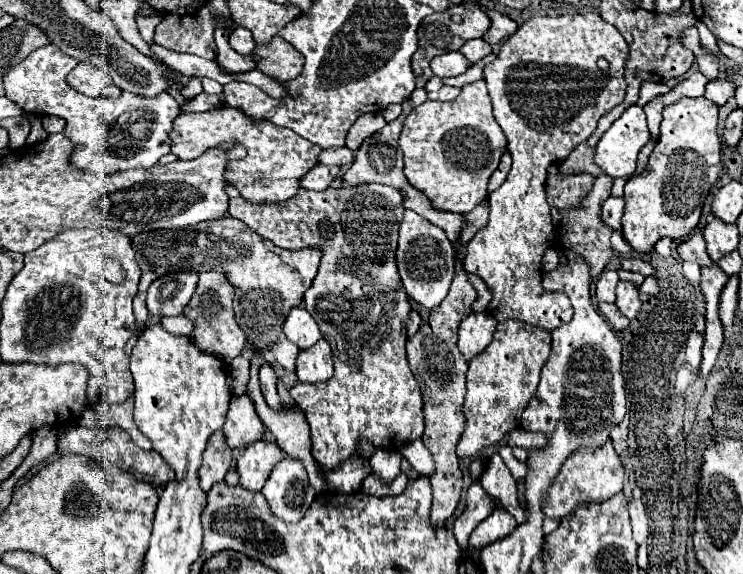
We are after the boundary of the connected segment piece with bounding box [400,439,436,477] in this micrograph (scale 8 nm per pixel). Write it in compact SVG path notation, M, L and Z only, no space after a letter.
M420 439L410 441L408 445L404 445L400 453L402 453L402 457L410 463L410 467L412 467L418 475L430 477L430 475L436 471L432 453L426 449L426 445L424 445Z

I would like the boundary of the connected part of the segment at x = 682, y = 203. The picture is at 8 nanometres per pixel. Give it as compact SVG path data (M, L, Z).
M704 97L682 99L676 105L668 105L662 115L660 139L650 155L648 167L624 187L626 211L622 217L622 233L638 253L650 253L662 237L682 239L690 235L698 225L710 187L722 175L722 147L716 133L718 107Z

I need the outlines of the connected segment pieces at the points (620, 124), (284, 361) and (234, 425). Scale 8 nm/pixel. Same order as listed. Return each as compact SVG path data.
M632 105L622 117L602 135L596 145L596 163L610 177L630 177L636 169L640 149L650 141L646 113L642 107Z
M278 337L278 341L270 345L272 357L274 357L284 369L288 369L288 371L294 371L294 363L296 363L298 351L300 351L300 349L298 349L292 341L288 341L286 337Z
M236 395L232 399L228 421L224 423L226 443L232 449L246 449L248 445L264 439L264 423L258 419L256 409L248 395Z

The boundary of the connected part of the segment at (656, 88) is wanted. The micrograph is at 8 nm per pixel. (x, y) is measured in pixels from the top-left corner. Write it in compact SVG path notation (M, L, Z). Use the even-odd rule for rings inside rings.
M644 83L644 85L640 87L638 105L644 107L648 101L652 101L652 99L656 99L656 97L660 97L660 95L666 95L666 93L670 93L670 91L672 91L672 87L666 85L666 83L660 83L660 85L656 85L656 83Z

